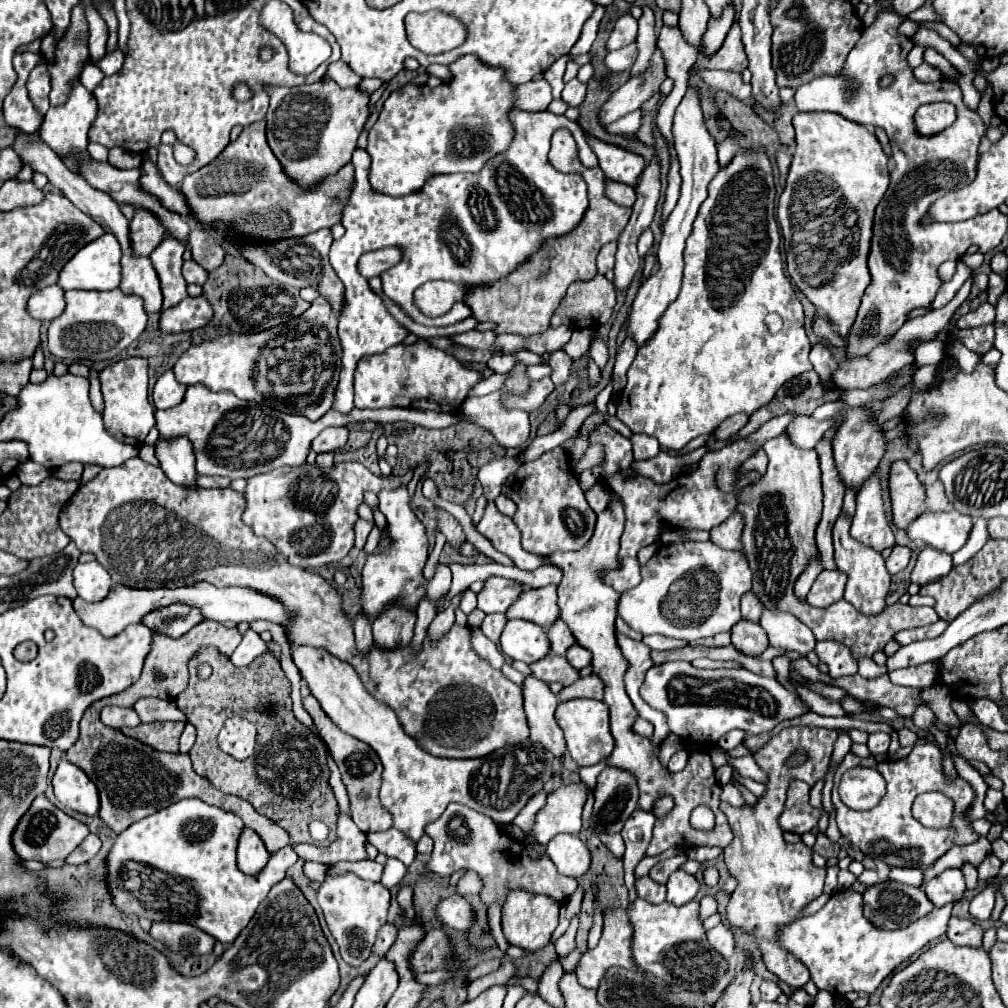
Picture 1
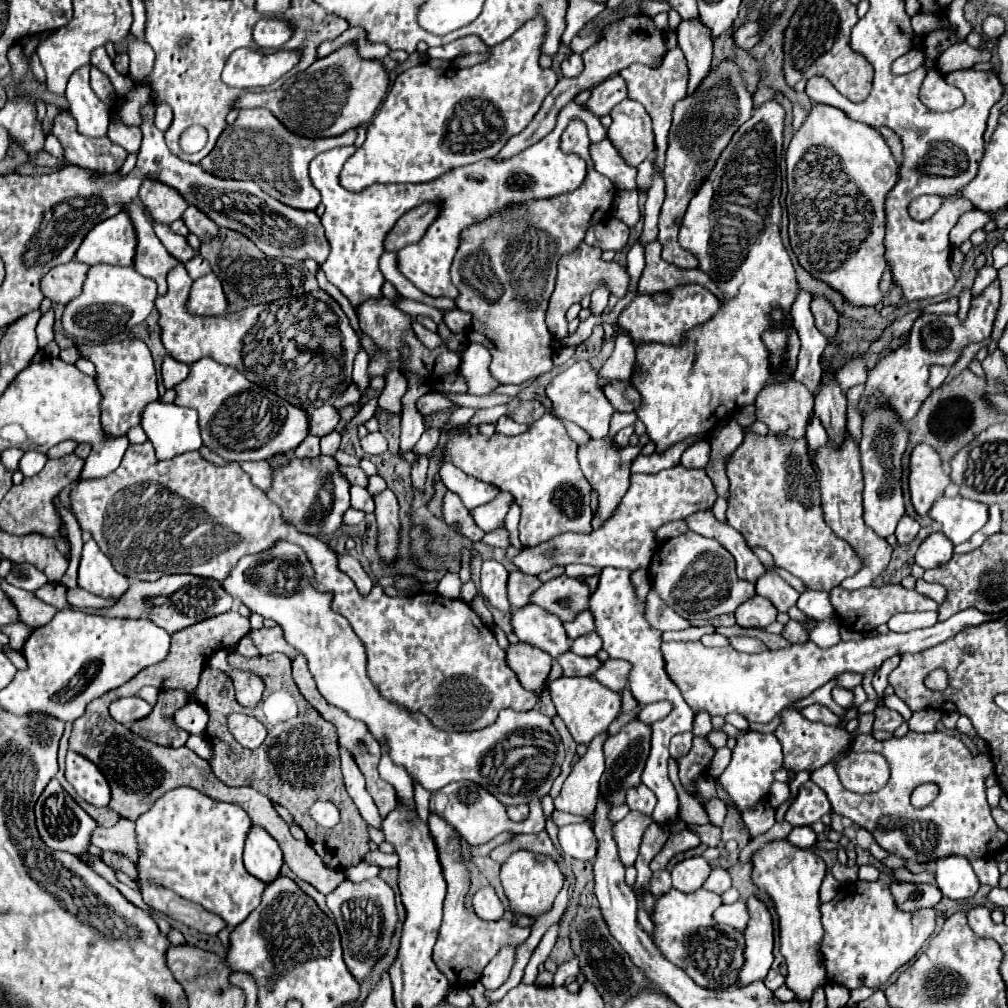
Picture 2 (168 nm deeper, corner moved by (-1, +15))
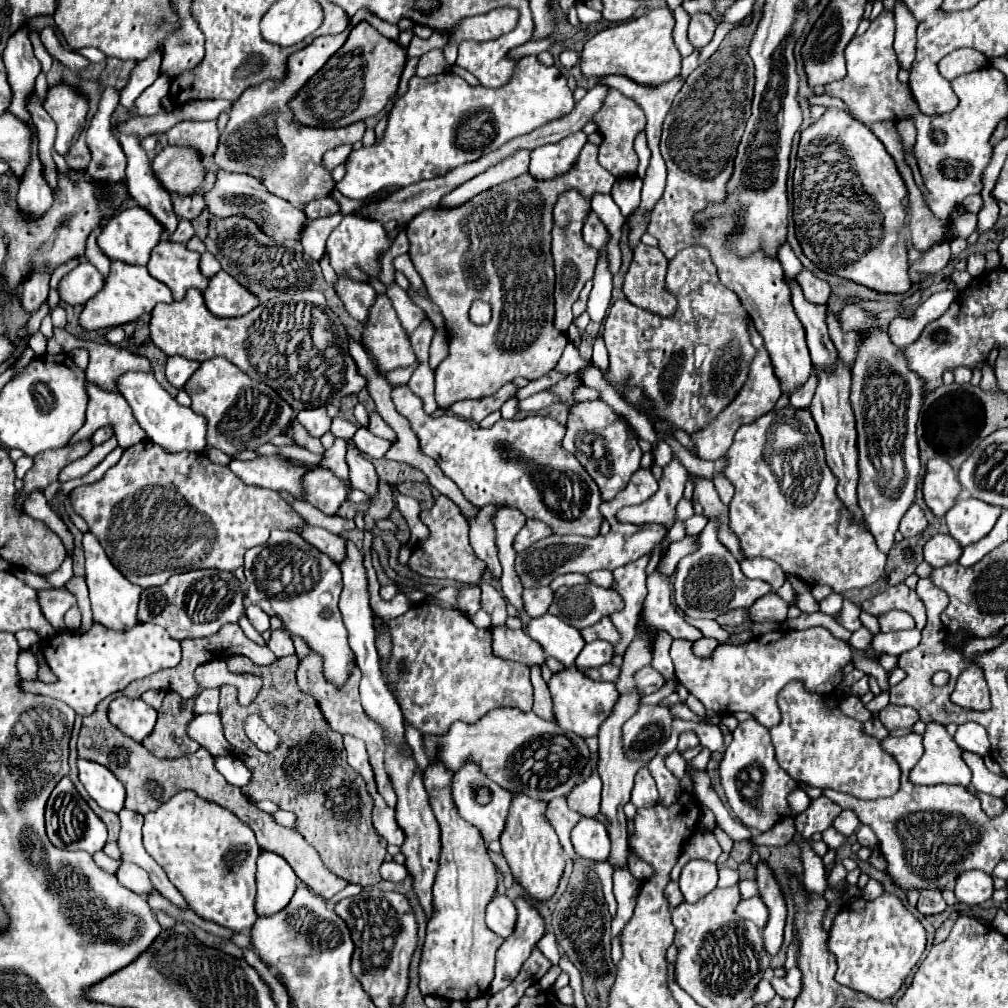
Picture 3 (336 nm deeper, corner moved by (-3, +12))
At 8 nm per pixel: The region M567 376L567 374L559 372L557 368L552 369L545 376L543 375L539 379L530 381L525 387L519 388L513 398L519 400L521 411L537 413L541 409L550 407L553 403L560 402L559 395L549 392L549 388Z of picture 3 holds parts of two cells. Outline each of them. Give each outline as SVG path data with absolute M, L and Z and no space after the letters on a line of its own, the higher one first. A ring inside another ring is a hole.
M557 368L552 369L552 371L549 371L549 373L547 373L545 376L543 375L539 379L530 381L528 385L525 385L525 387L519 388L519 390L516 391L517 393L513 398L521 401L522 399L531 397L536 393L541 393L541 391L549 390L549 388L559 383L559 381L562 381L562 379L564 379L567 376L567 374L559 372Z
M546 390L519 401L519 409L523 412L526 411L526 413L528 413L528 411L537 413L541 409L550 407L553 403L558 402L560 402L559 395L555 395L549 392L549 390Z

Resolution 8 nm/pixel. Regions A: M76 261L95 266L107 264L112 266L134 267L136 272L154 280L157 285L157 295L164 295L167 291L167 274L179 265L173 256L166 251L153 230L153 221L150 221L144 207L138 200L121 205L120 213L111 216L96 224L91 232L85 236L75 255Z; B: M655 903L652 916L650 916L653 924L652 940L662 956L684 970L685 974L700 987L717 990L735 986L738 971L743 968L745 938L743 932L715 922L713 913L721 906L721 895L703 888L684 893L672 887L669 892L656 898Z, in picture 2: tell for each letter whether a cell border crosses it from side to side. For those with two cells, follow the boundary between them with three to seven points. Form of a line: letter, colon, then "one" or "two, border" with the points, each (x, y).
A: two, border (121, 211), (127, 214), (134, 228), (136, 242), (132, 261), (133, 266)
B: one

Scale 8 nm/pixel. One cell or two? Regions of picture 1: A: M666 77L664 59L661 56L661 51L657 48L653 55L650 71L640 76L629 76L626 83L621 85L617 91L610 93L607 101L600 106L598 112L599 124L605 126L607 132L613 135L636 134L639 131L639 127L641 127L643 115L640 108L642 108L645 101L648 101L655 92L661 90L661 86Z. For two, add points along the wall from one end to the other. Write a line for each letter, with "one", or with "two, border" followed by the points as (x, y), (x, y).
A: two, border (639, 109), (627, 112), (605, 126)

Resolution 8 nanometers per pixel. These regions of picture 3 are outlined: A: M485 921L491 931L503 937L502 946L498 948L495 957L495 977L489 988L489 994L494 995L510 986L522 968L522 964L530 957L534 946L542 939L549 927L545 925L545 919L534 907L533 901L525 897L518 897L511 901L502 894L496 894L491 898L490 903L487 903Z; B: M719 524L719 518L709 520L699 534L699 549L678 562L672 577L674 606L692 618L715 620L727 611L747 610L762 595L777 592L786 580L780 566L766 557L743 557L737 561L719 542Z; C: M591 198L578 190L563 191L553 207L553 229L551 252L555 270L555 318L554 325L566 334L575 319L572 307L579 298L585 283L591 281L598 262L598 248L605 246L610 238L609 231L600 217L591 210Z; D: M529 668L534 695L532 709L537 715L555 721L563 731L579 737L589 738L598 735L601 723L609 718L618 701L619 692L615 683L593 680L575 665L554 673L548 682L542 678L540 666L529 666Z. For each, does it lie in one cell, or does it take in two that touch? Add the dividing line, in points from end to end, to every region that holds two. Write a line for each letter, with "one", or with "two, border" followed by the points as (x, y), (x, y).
A: two, border (513, 901), (516, 910), (516, 920), (513, 931), (503, 940)
B: two, border (739, 561), (739, 569), (746, 576), (760, 578), (767, 582), (771, 591)
C: two, border (590, 209), (583, 221), (582, 237), (587, 244), (596, 249)
D: two, border (547, 682), (552, 703), (551, 710), (555, 720)

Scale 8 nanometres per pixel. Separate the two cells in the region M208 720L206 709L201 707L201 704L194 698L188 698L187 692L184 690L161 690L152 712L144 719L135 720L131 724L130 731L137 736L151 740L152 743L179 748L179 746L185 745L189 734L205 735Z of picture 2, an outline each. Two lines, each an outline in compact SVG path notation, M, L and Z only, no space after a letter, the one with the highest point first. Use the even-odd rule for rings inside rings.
M182 689L159 691L159 698L152 712L144 719L135 720L130 731L161 746L179 748L185 745L189 732L176 727L175 717L178 709L187 704L187 699L187 692Z
M188 698L187 704L178 709L175 717L176 727L184 729L189 734L198 735L205 735L208 720L206 709L194 698Z

